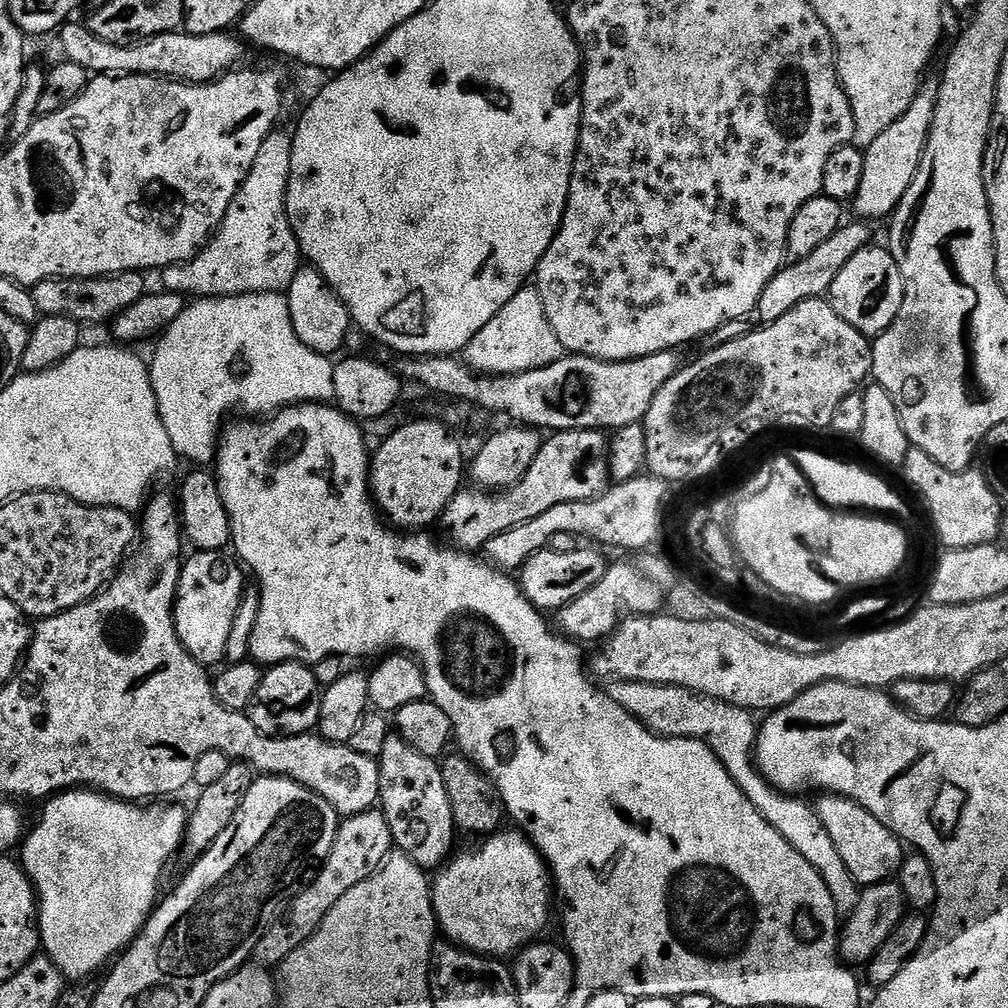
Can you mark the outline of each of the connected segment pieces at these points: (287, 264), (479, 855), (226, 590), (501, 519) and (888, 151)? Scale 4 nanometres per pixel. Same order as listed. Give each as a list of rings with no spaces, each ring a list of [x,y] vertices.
[[[273,130],[267,138],[264,140],[263,146],[260,147],[260,153],[258,158],[252,164],[252,171],[248,173],[248,179],[240,185],[235,198],[235,203],[237,205],[241,204],[244,208],[249,208],[252,212],[236,212],[237,210],[229,210],[229,212],[224,215],[224,219],[220,222],[220,227],[218,231],[207,241],[205,247],[201,248],[191,260],[187,262],[181,262],[175,266],[169,266],[163,269],[162,276],[164,276],[164,284],[169,293],[179,293],[187,294],[189,292],[189,297],[192,298],[207,298],[210,296],[241,296],[243,292],[279,292],[283,293],[290,281],[294,278],[294,274],[300,267],[302,267],[302,253],[300,250],[300,242],[296,239],[296,230],[292,226],[291,220],[288,219],[287,211],[280,210],[280,212],[256,212],[259,208],[264,208],[267,204],[280,204],[283,205],[286,200],[286,193],[288,191],[288,174],[292,171],[292,141],[293,137],[288,136],[281,130]]]
[[[504,831],[481,839],[477,848],[457,851],[430,884],[439,931],[451,943],[489,958],[511,957],[533,943],[548,924],[550,908],[550,873],[543,856],[523,832]]]
[[[196,550],[191,554],[193,556],[189,560],[187,557],[183,561],[180,581],[176,587],[174,605],[176,633],[184,649],[197,662],[211,666],[218,663],[220,659],[225,659],[230,630],[234,627],[240,599],[246,589],[246,582],[244,582],[246,572],[231,555],[224,556],[228,554],[220,550],[214,552]]]
[[[579,428],[549,435],[520,481],[503,490],[461,487],[454,498],[450,498],[442,524],[452,531],[454,539],[464,544],[487,545],[502,533],[527,524],[562,502],[592,500],[610,484],[609,443],[609,437],[595,428]]]
[[[935,83],[927,84],[917,91],[910,107],[904,109],[890,126],[886,126],[878,138],[867,141],[863,149],[862,186],[858,186],[854,207],[864,220],[891,217],[902,202],[906,190],[910,190],[910,182],[914,182],[916,171],[920,169],[920,160],[924,157],[924,148],[928,145],[932,119],[936,113],[936,99],[940,93]]]

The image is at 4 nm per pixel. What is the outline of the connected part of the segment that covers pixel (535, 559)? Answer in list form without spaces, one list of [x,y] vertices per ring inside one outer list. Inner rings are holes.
[[[579,546],[573,553],[558,553],[545,547],[533,556],[528,557],[524,567],[519,569],[518,583],[534,607],[541,610],[559,610],[570,603],[576,596],[581,596],[587,588],[597,584],[606,571],[606,559],[595,547]],[[593,548],[593,549],[592,549]]]

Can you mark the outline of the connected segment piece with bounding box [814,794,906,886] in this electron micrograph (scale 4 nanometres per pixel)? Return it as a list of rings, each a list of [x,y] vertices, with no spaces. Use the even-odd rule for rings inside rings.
[[[824,794],[819,798],[820,801],[815,801],[814,811],[818,814],[822,826],[826,826],[826,834],[830,834],[838,855],[841,856],[842,862],[846,862],[846,870],[853,876],[856,883],[867,886],[891,881],[899,873],[900,864],[906,855],[905,845],[893,834],[892,829],[887,828],[882,822],[878,822],[878,818],[874,818],[874,814],[870,814],[870,810],[858,806],[858,802],[847,800],[845,796]]]

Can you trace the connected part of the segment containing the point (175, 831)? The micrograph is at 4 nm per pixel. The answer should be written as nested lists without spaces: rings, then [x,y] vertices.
[[[65,790],[49,799],[44,808],[44,813],[36,820],[36,825],[27,829],[22,843],[19,845],[19,863],[22,865],[28,879],[32,882],[32,887],[36,893],[38,901],[38,931],[43,955],[52,960],[54,966],[58,968],[65,981],[84,982],[91,972],[96,972],[104,963],[115,961],[123,953],[124,949],[136,939],[143,928],[148,917],[152,915],[153,908],[158,903],[156,887],[160,884],[160,879],[164,876],[164,867],[172,860],[172,855],[181,851],[184,842],[184,832],[188,829],[188,812],[180,809],[176,804],[168,804],[163,808],[163,803],[152,802],[141,807],[139,803],[121,800],[115,796],[107,795],[99,790]]]

